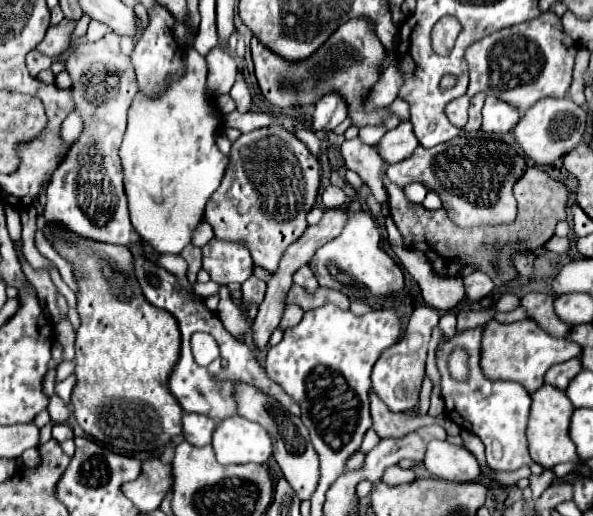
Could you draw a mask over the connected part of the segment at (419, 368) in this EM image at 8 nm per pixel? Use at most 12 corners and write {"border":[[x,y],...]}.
{"border":[[411,288],[401,342],[375,362],[371,390],[391,412],[417,406],[439,312]]}

